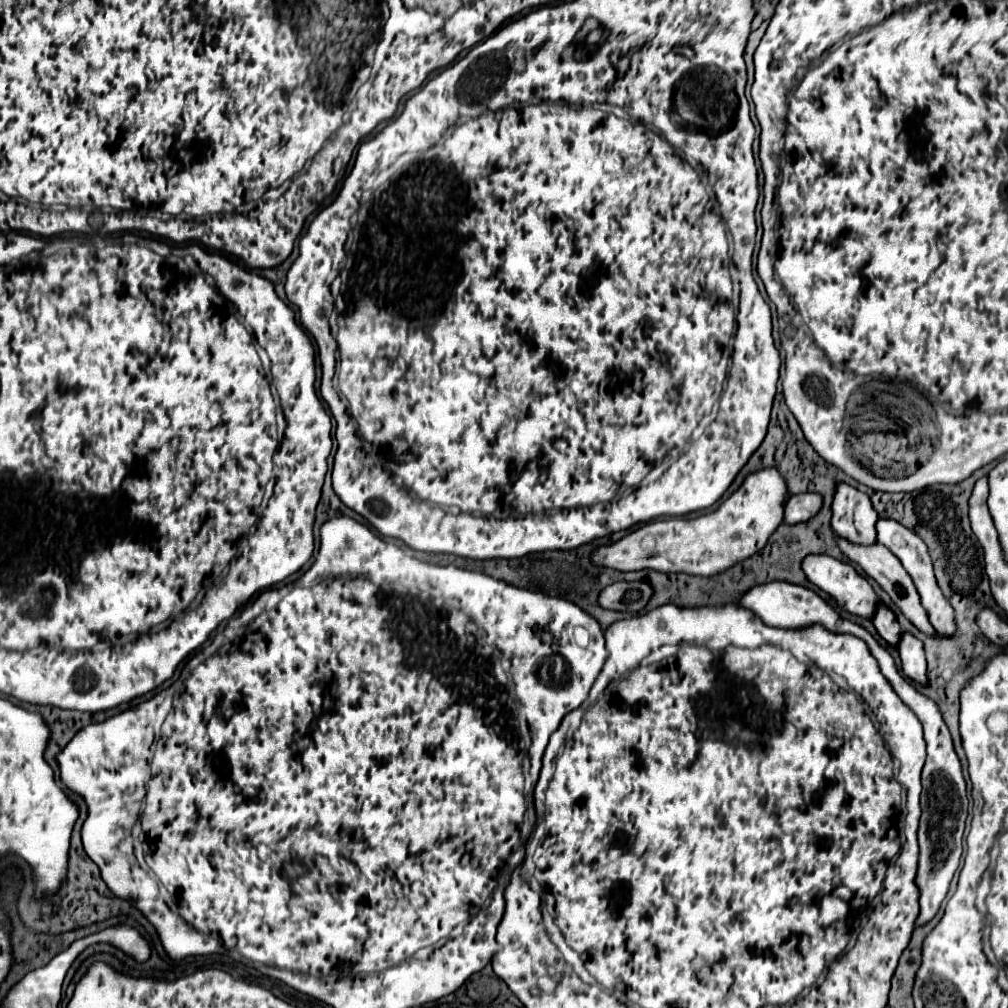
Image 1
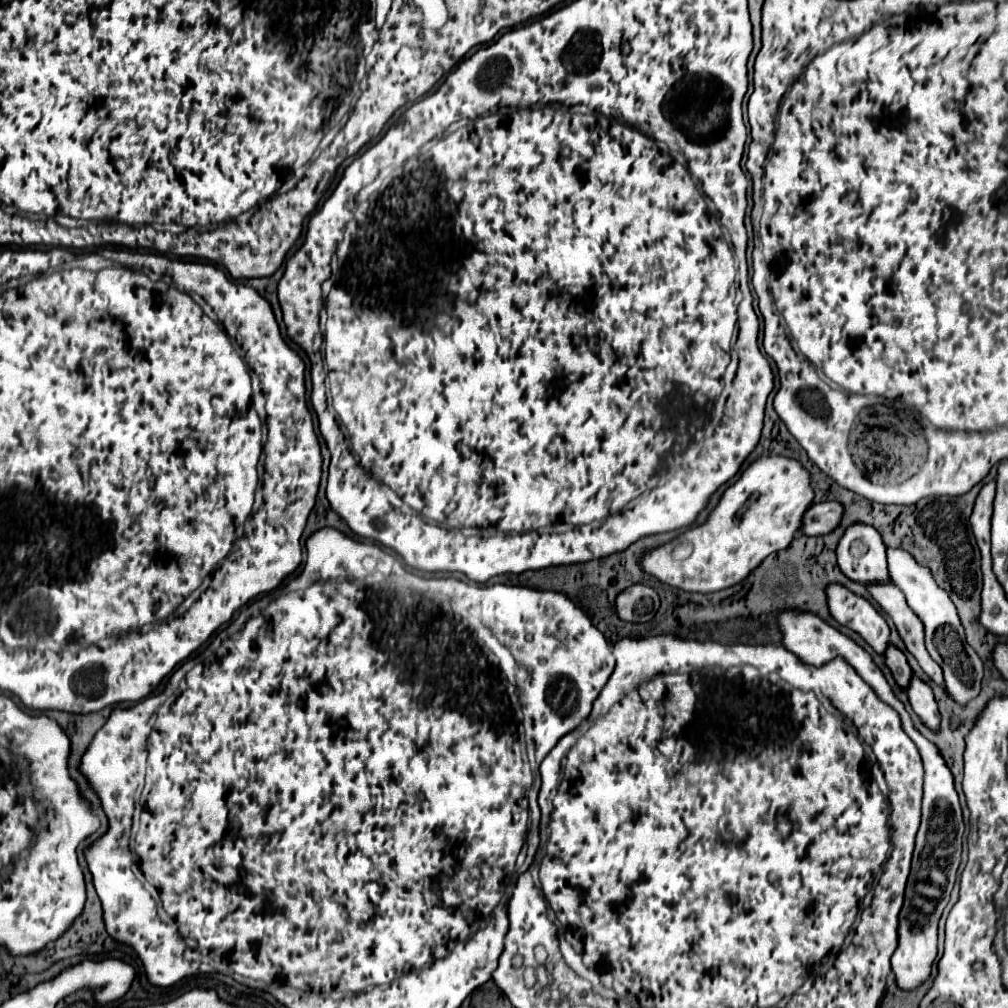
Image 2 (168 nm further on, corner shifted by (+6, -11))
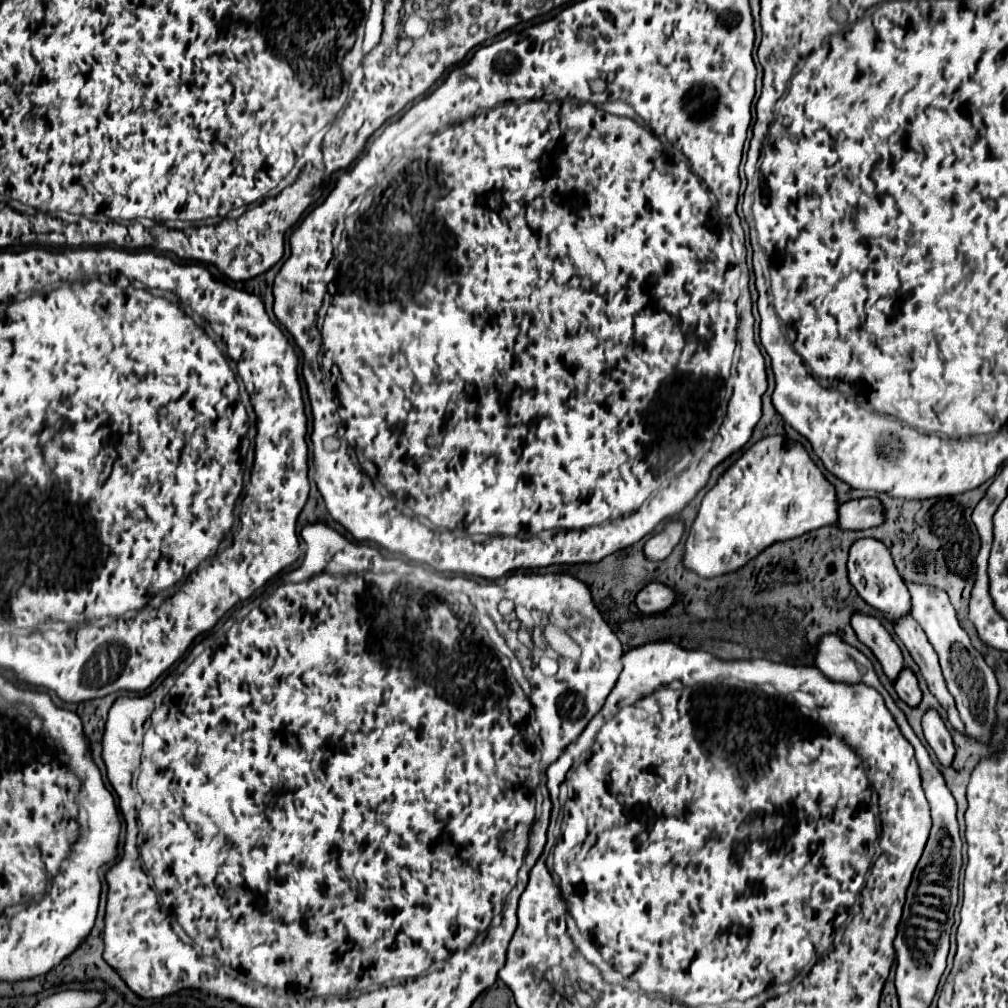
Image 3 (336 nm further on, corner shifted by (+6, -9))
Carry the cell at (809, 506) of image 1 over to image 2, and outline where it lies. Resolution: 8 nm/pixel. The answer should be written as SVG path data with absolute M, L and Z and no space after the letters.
M821 502L807 508L803 516L803 524L799 528L805 536L823 536L829 534L841 520L843 506L839 502Z

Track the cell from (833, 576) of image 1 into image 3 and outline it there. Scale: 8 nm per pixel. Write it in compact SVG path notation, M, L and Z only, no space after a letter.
M855 614L851 618L851 626L857 634L857 638L871 648L871 652L875 654L875 658L881 662L885 676L895 682L901 674L901 670L905 668L903 656L899 646L893 642L893 638L889 636L889 632L883 628L883 624L873 618L873 616L865 616L865 614Z

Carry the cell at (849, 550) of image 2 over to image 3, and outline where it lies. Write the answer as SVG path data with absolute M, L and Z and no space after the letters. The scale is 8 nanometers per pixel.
M873 538L857 540L851 546L847 568L849 568L849 580L855 586L855 590L859 592L859 596L869 606L877 608L883 614L883 618L887 618L889 622L895 622L895 620L909 614L909 610L911 610L909 590L905 586L905 582L901 580L901 576L897 574L897 568L893 566L889 550L879 540L873 540Z

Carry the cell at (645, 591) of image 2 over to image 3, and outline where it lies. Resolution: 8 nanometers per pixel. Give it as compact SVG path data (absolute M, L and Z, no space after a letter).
M651 582L637 594L637 606L645 614L655 614L661 610L669 610L669 606L673 606L677 596L679 594L673 588L661 582Z

